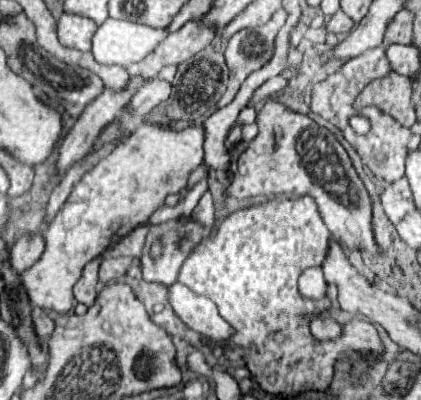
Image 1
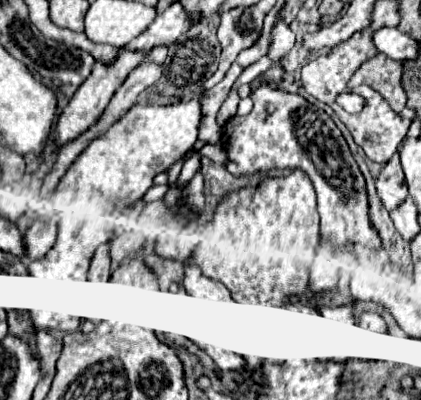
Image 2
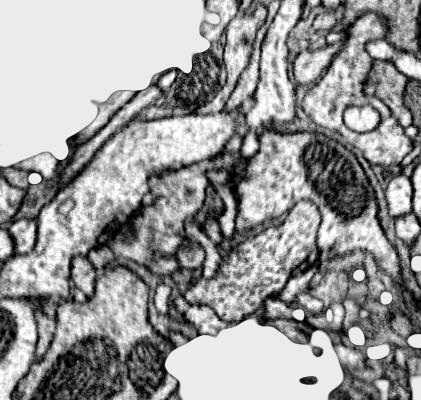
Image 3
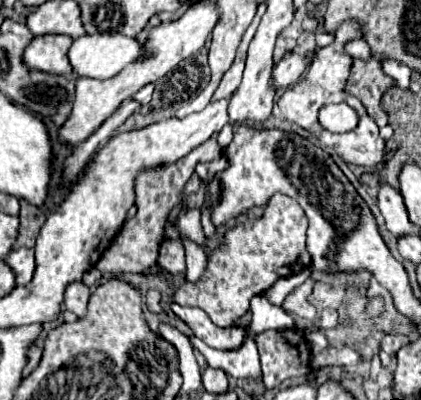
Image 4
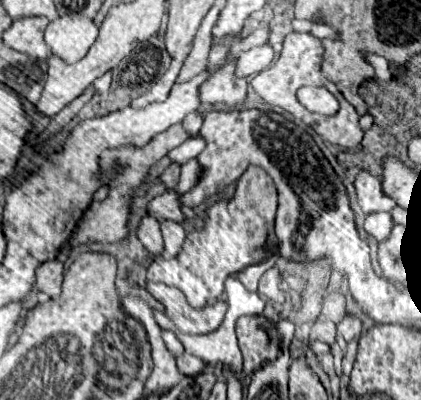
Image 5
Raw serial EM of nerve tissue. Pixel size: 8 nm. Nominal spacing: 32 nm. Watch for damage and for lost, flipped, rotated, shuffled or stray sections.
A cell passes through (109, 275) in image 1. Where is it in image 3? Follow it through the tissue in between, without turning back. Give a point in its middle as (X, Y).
(101, 258)

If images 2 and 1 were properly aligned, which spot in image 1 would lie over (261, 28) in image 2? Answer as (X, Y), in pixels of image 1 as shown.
(269, 46)

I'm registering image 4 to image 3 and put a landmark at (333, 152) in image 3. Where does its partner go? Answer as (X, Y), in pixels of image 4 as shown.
(305, 149)

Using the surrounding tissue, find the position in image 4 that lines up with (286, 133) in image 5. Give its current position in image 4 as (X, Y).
(308, 159)

